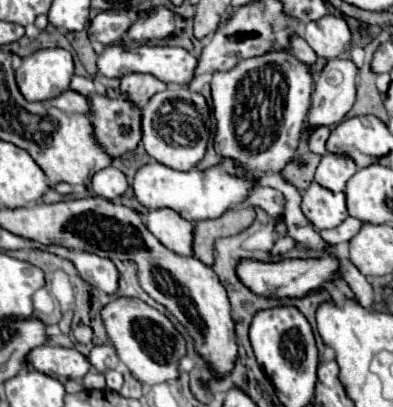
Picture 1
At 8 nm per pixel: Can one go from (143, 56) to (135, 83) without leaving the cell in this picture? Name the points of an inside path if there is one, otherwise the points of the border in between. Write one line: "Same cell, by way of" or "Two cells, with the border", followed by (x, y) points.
Two cells, with the border (121, 78), (131, 73), (144, 73), (154, 75), (159, 81), (168, 84)

